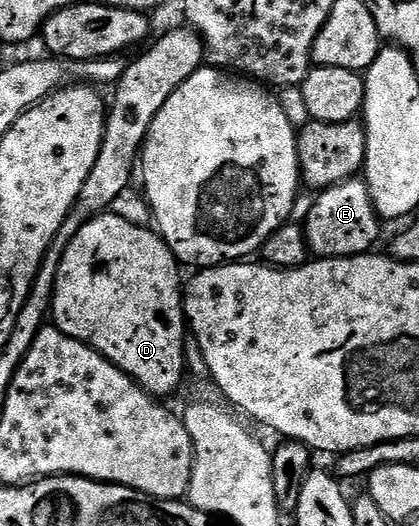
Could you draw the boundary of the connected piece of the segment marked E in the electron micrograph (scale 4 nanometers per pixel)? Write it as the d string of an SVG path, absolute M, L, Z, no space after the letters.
M365 179L345 180L319 191L306 216L306 247L315 257L335 260L338 256L364 256L378 240L380 217L374 208Z

